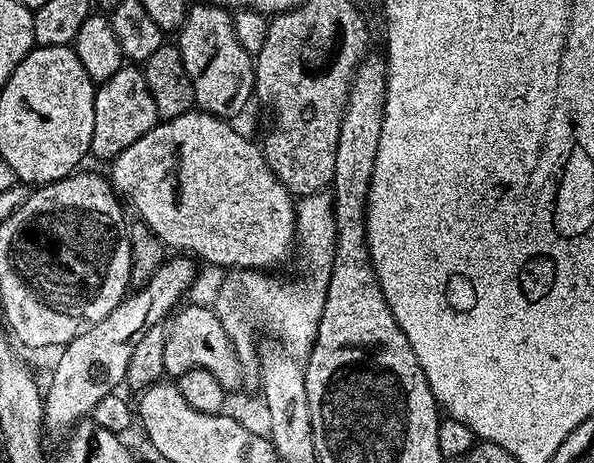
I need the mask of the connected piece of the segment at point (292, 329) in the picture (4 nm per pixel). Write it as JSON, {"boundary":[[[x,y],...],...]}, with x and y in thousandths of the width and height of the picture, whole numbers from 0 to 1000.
{"boundary":[[[534,413],[529,421],[512,421],[500,432],[498,454],[495,460],[495,497],[498,501],[498,533],[505,544],[508,542],[508,603],[466,603],[461,590],[449,590],[441,581],[394,581],[386,587],[387,594],[374,613],[367,620],[367,639],[362,641],[360,654],[357,652],[357,667],[367,680],[370,702],[377,702],[377,719],[384,719],[384,728],[391,737],[394,758],[401,767],[402,780],[406,780],[409,795],[421,797],[421,790],[428,793],[431,784],[431,749],[428,758],[428,730],[433,728],[434,715],[449,715],[455,728],[460,728],[473,747],[495,769],[497,775],[508,780],[520,767],[524,754],[529,749],[529,730],[535,717],[535,704],[539,702],[539,685],[542,683],[542,670],[545,667],[545,641],[549,639],[549,626],[552,624],[552,607],[556,605],[556,592],[559,590],[559,572],[562,570],[562,529],[569,523],[569,492],[562,479],[562,434],[561,428],[549,413]]]}

